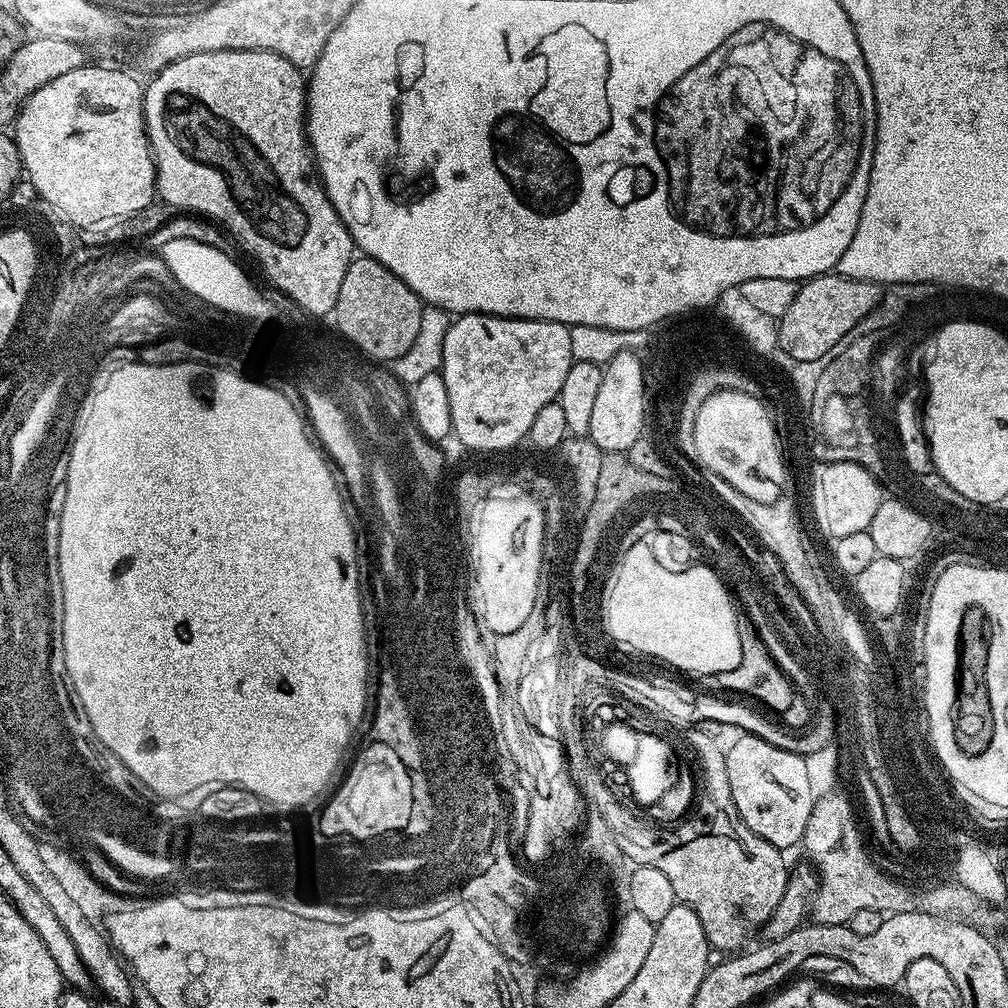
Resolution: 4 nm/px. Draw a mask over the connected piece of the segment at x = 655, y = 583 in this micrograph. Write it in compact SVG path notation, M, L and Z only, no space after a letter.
M648 542L630 546L618 562L618 575L608 583L608 620L609 638L617 645L625 644L644 656L665 660L672 668L681 668L684 674L714 674L739 669L743 662L742 643L739 642L738 621L735 618L734 597L728 585L720 579L715 567L707 563L696 564L675 572L667 568L665 561L651 553Z

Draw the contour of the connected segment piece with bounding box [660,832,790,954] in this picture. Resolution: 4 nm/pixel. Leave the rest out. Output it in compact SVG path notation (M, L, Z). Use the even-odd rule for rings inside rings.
M724 832L724 856L700 856L697 853L696 856L664 856L664 860L660 860L660 870L673 884L677 901L695 910L702 922L702 930L706 930L709 945L715 951L717 948L724 952L720 954L739 953L747 945L744 943L763 929L788 890L790 868L784 865L785 853L760 835L744 836L744 840L752 844L752 852L744 852L744 848L740 848L736 840L728 840L728 832Z

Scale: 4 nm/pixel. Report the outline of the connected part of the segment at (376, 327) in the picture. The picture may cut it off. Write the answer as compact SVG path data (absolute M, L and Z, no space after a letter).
M357 255L348 264L346 278L338 289L334 309L336 328L357 349L368 340L384 342L384 362L397 360L414 343L418 335L418 325L422 323L422 310L426 307L423 300L398 274L394 274L382 262L372 256Z

